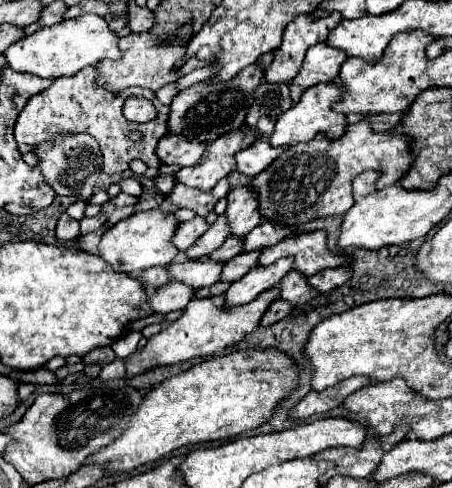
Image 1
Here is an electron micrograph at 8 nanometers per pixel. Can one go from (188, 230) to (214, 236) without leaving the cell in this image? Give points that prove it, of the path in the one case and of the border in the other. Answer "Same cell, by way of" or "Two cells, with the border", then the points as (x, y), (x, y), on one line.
Two cells, with the border (186, 251), (210, 227)

